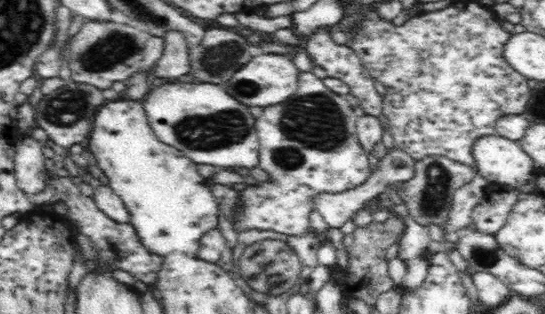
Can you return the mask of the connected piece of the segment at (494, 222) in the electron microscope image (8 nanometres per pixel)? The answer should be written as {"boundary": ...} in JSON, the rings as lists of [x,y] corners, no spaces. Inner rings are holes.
{"boundary":[[[489,185],[485,197],[472,210],[471,219],[476,222],[476,230],[482,234],[498,232],[506,225],[511,207],[518,199],[518,191],[514,187]]]}

